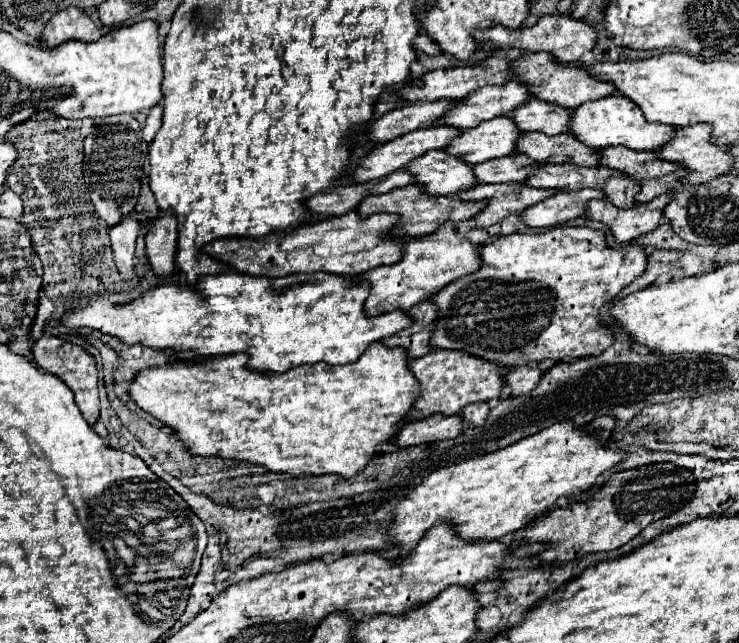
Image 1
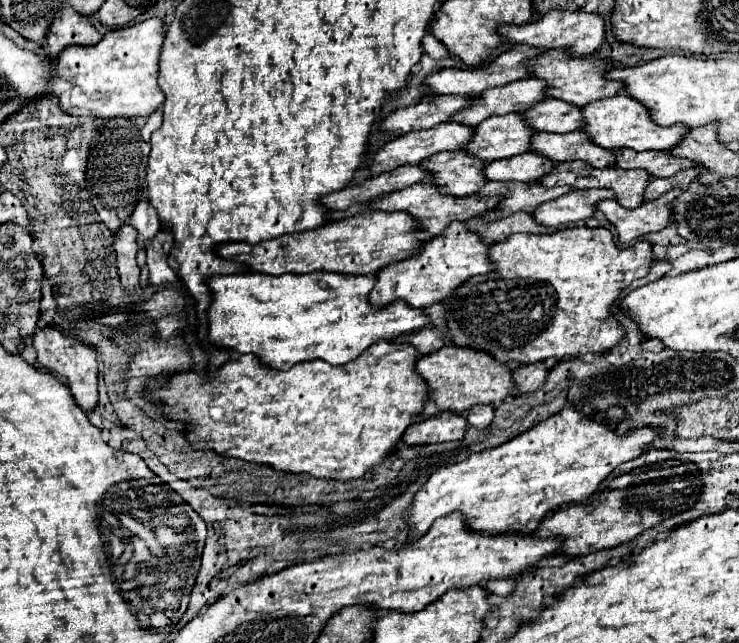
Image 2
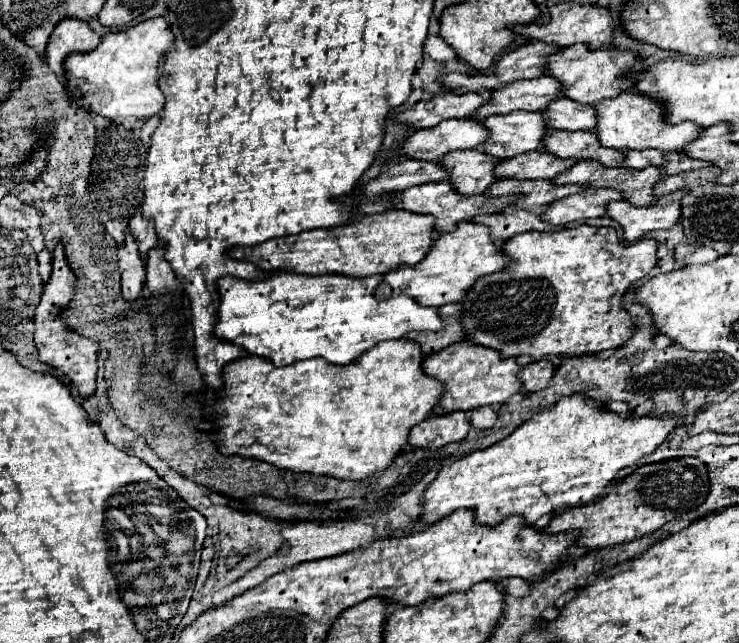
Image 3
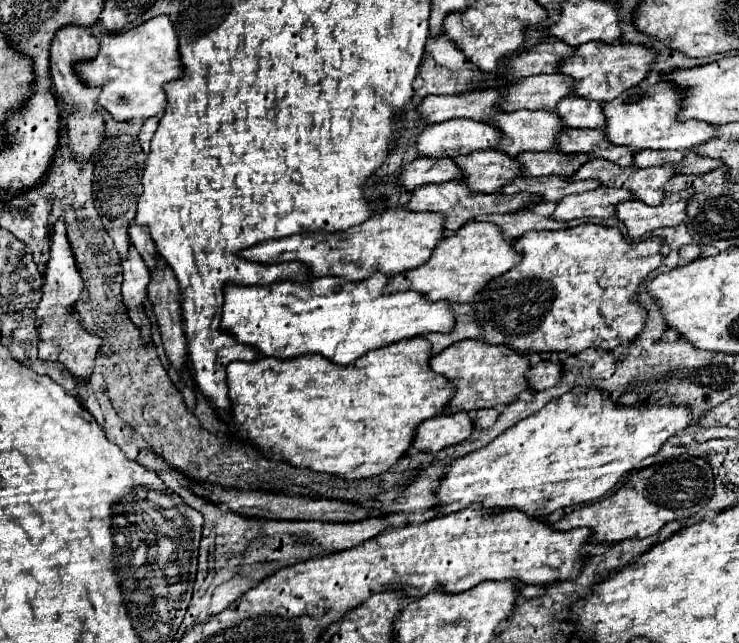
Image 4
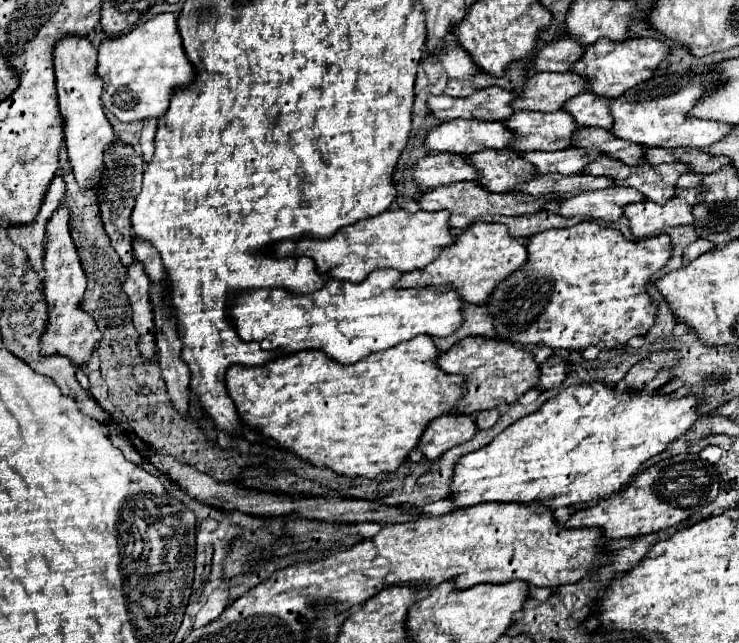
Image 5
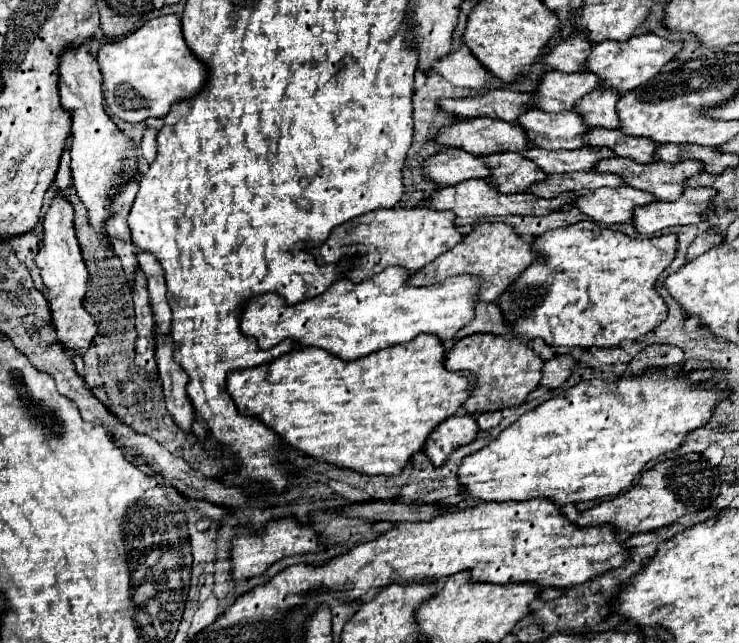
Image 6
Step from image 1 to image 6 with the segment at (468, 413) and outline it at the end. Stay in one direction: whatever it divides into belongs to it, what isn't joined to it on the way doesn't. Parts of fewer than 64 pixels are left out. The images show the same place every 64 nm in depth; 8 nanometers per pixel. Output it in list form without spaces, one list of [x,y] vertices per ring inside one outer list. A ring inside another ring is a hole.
[[[482,412],[476,416],[476,422],[480,426],[480,430],[490,430],[492,426],[496,426],[502,420],[500,412]]]

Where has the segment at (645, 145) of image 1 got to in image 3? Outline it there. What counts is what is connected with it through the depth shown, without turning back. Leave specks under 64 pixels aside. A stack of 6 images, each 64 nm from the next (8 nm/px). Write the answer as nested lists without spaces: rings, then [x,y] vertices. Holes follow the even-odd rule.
[[[622,92],[616,98],[600,100],[594,104],[596,110],[596,136],[602,146],[616,150],[680,150],[688,140],[696,140],[696,132],[700,132],[698,124],[682,122],[678,126],[664,122],[664,108],[656,104],[656,100],[648,100],[646,96],[638,96],[636,92]]]

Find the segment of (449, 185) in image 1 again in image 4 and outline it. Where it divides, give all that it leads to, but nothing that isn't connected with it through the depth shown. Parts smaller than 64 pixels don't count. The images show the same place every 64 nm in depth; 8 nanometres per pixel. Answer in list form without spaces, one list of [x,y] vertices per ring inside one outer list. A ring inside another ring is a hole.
[[[476,150],[466,156],[456,156],[454,162],[460,166],[462,180],[470,192],[494,194],[510,180],[522,176],[516,158],[496,150]]]

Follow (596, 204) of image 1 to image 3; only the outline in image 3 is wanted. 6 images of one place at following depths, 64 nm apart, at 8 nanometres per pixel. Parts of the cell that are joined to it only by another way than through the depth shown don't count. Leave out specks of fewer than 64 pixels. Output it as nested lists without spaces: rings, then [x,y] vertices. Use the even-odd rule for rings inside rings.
[[[684,190],[678,192],[676,200],[672,200],[670,196],[668,196],[668,200],[664,196],[660,196],[650,206],[644,206],[644,208],[636,208],[624,200],[610,202],[610,204],[606,204],[606,214],[612,216],[612,220],[616,220],[622,226],[624,240],[634,242],[652,230],[672,228],[678,222],[680,194],[684,194]]]

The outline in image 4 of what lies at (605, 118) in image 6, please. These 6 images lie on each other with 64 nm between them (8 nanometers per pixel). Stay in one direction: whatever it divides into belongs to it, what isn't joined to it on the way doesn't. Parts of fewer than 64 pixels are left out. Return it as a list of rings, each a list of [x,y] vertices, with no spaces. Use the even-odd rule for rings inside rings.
[[[566,96],[554,110],[560,116],[562,126],[566,128],[604,128],[604,114],[600,112],[600,102],[584,100],[578,96]]]

